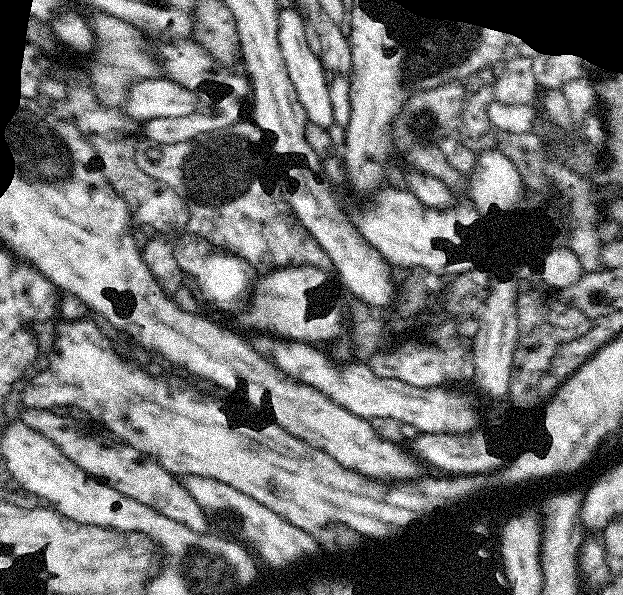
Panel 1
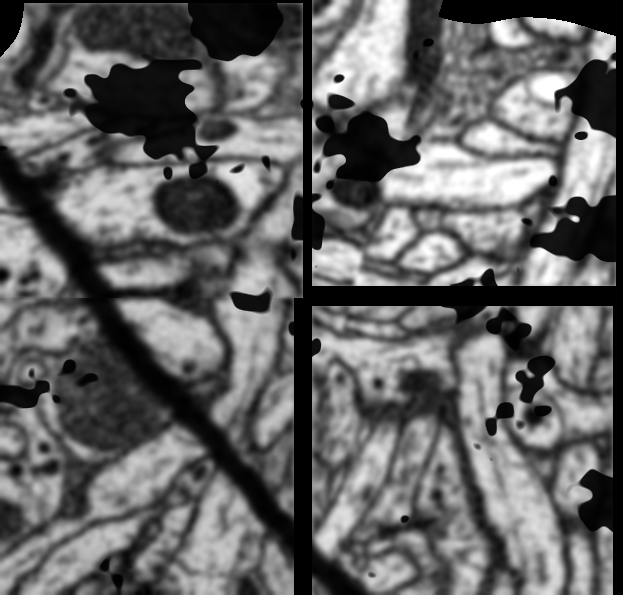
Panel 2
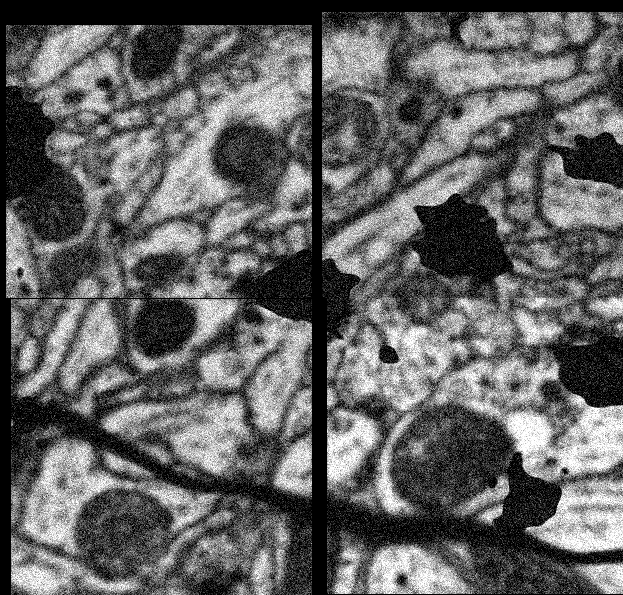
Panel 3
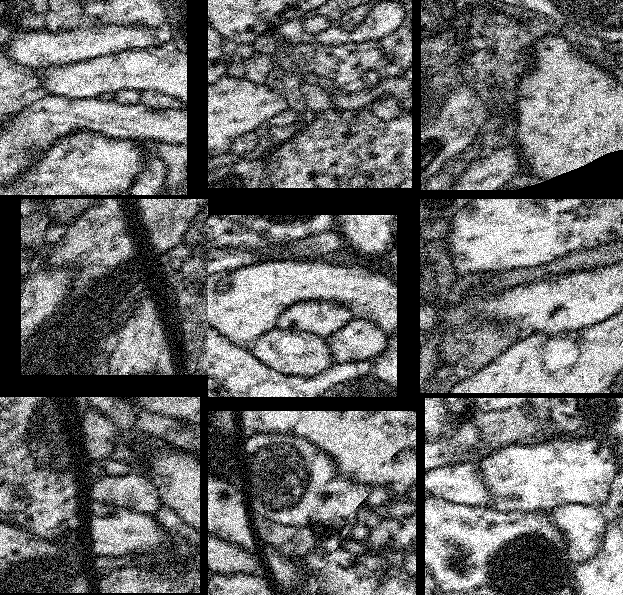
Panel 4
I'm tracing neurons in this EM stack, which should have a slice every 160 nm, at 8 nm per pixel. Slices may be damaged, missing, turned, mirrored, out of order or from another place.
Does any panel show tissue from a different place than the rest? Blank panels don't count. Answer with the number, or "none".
none

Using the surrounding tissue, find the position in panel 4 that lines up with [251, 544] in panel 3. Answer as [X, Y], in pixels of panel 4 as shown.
[474, 42]

